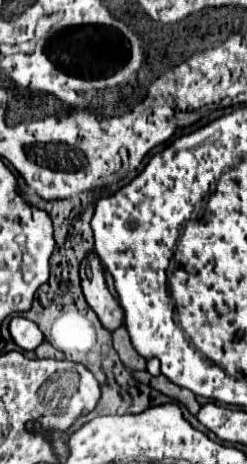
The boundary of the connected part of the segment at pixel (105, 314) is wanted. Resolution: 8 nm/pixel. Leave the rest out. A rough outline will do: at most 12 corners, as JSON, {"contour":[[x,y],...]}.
{"contour":[[95,252],[81,262],[81,288],[101,324],[113,332],[123,308],[105,284],[105,268]]}

